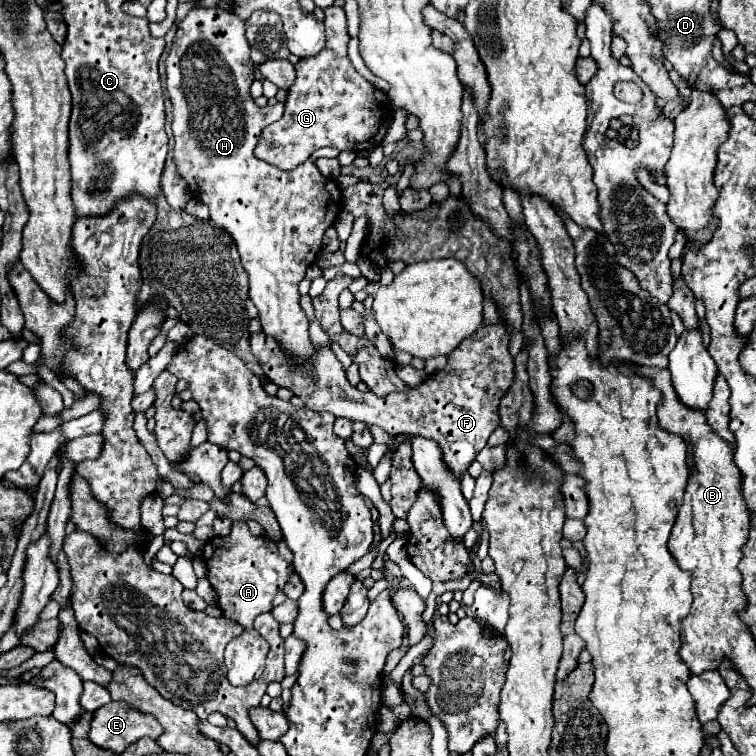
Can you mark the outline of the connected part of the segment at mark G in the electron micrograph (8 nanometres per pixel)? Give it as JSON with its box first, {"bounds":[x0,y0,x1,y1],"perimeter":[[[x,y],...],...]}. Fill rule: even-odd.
{"bounds":[256,7,392,171],"perimeter":[[[326,7],[324,9],[326,19],[326,47],[312,57],[304,57],[296,63],[296,81],[288,89],[288,99],[284,103],[284,115],[280,121],[268,125],[258,141],[256,155],[262,161],[268,161],[270,165],[278,165],[284,171],[290,171],[304,163],[316,149],[320,147],[336,147],[338,151],[370,151],[378,147],[388,131],[388,125],[392,121],[392,105],[384,91],[368,83],[352,65],[348,57],[348,29],[346,29],[346,13],[342,7]]]}

